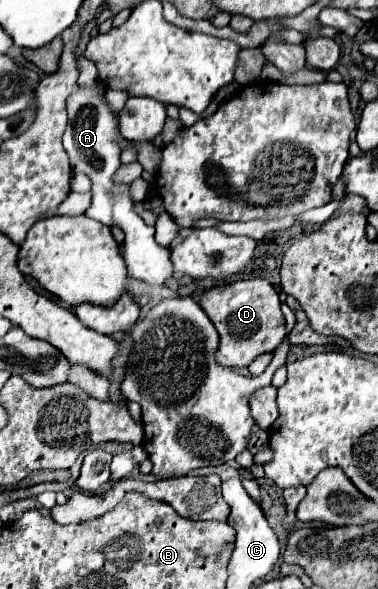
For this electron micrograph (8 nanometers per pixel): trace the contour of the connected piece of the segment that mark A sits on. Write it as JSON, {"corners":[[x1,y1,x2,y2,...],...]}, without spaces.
{"corners":[[95,82,93,86,77,86,77,90,67,100,67,114,69,122,63,134,63,148,71,160,71,168,75,172,81,172,89,176,91,180,91,192,93,202,91,208,85,212,85,216,113,228,121,228,125,232,125,262,129,268,131,278,139,278,147,284,163,284,173,274,169,248,163,248,155,242,155,230,151,226,145,226,145,222,139,218,139,214,133,210,133,200,129,196,129,186,115,182,115,172,121,166,121,148,117,144,119,124,117,114,105,100,105,88]]}

